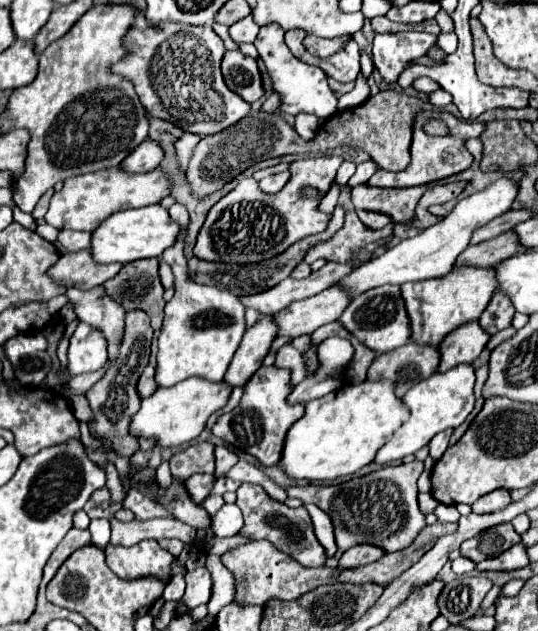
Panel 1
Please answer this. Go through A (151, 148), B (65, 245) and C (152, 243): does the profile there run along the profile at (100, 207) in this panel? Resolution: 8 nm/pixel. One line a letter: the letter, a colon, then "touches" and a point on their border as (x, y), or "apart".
A: touches (136, 172)
B: touches (75, 230)
C: touches (121, 211)

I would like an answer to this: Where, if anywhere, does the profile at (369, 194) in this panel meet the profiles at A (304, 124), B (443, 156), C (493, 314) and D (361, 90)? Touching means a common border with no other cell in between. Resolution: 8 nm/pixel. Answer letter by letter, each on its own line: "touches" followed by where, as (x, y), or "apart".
A: apart
B: touches (400, 188)
C: apart
D: apart

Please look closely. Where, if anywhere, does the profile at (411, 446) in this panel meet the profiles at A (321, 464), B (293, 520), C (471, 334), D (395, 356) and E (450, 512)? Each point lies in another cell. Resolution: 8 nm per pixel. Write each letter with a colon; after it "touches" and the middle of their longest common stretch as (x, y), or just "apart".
A: touches (397, 429)
B: apart
C: touches (453, 367)
D: touches (417, 383)
E: apart

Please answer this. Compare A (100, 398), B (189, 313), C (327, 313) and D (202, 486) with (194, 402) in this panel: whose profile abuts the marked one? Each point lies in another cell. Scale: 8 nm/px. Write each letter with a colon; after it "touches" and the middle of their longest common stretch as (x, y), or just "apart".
A: touches (130, 422)
B: touches (190, 377)
C: apart
D: apart

